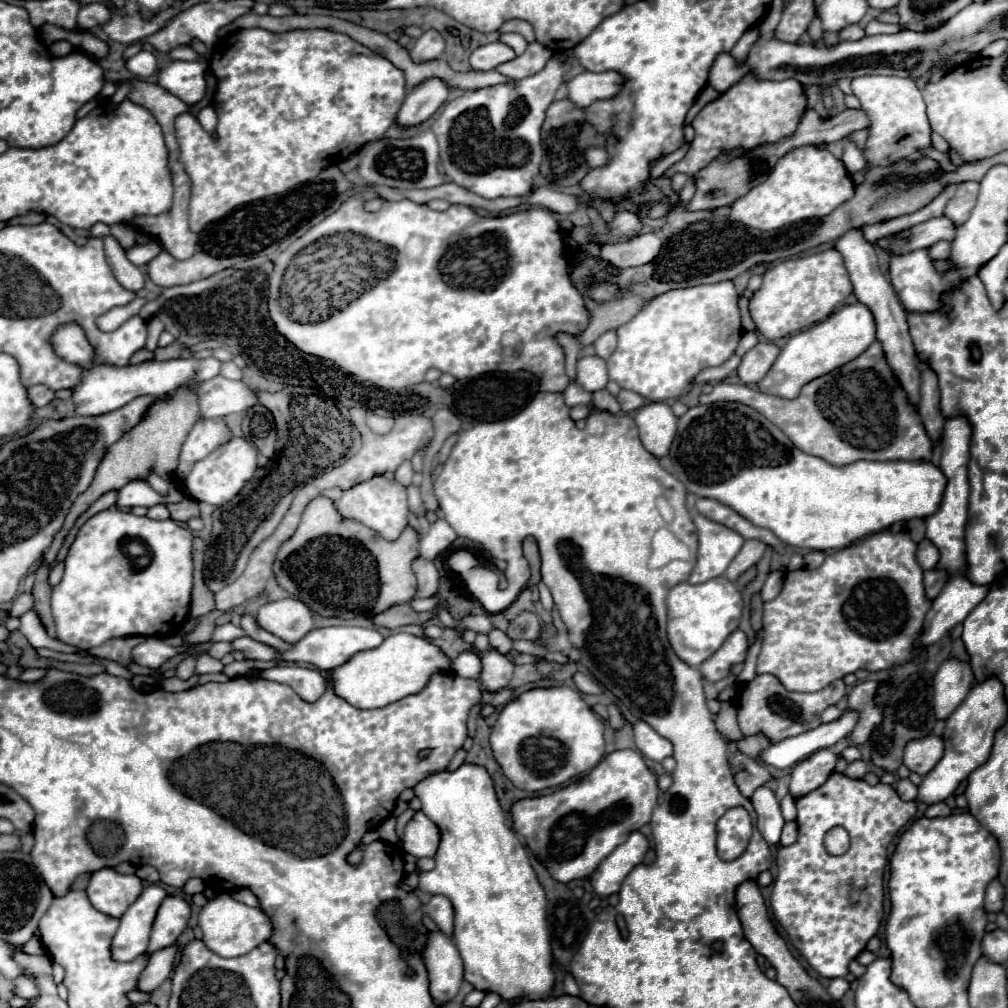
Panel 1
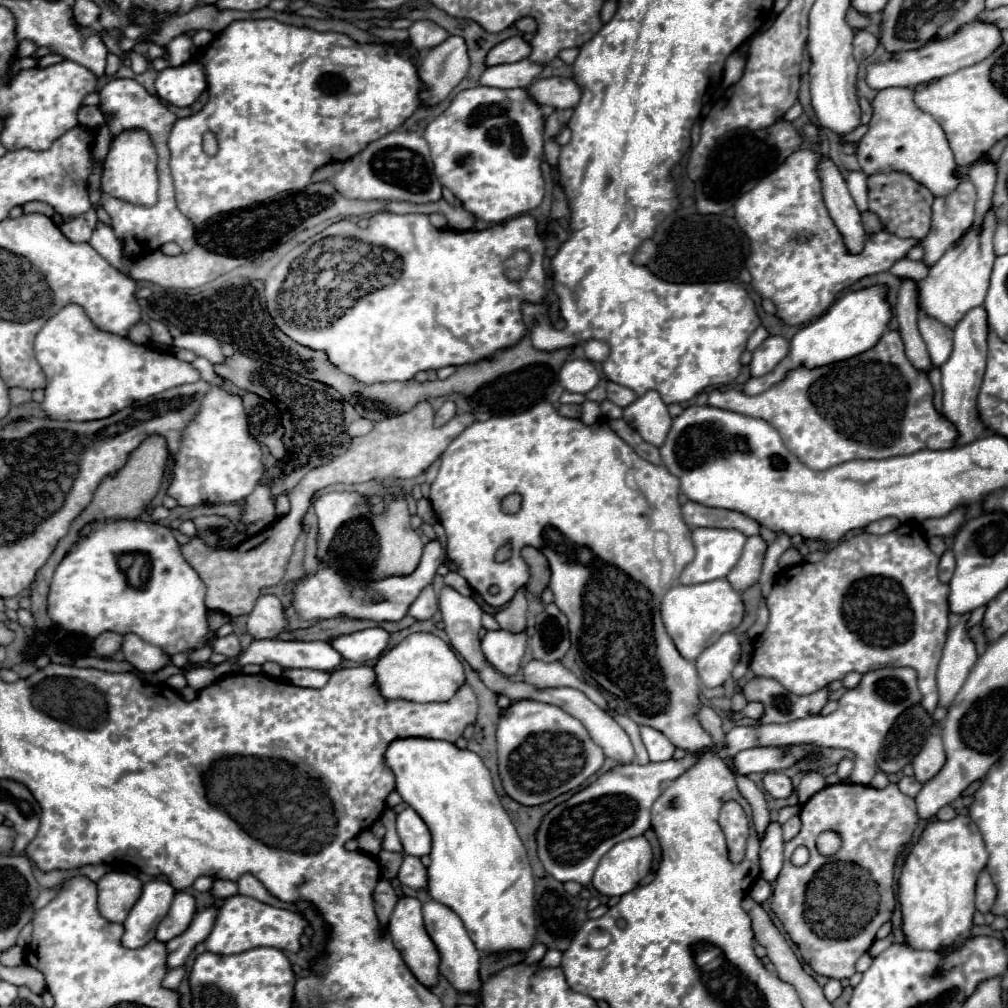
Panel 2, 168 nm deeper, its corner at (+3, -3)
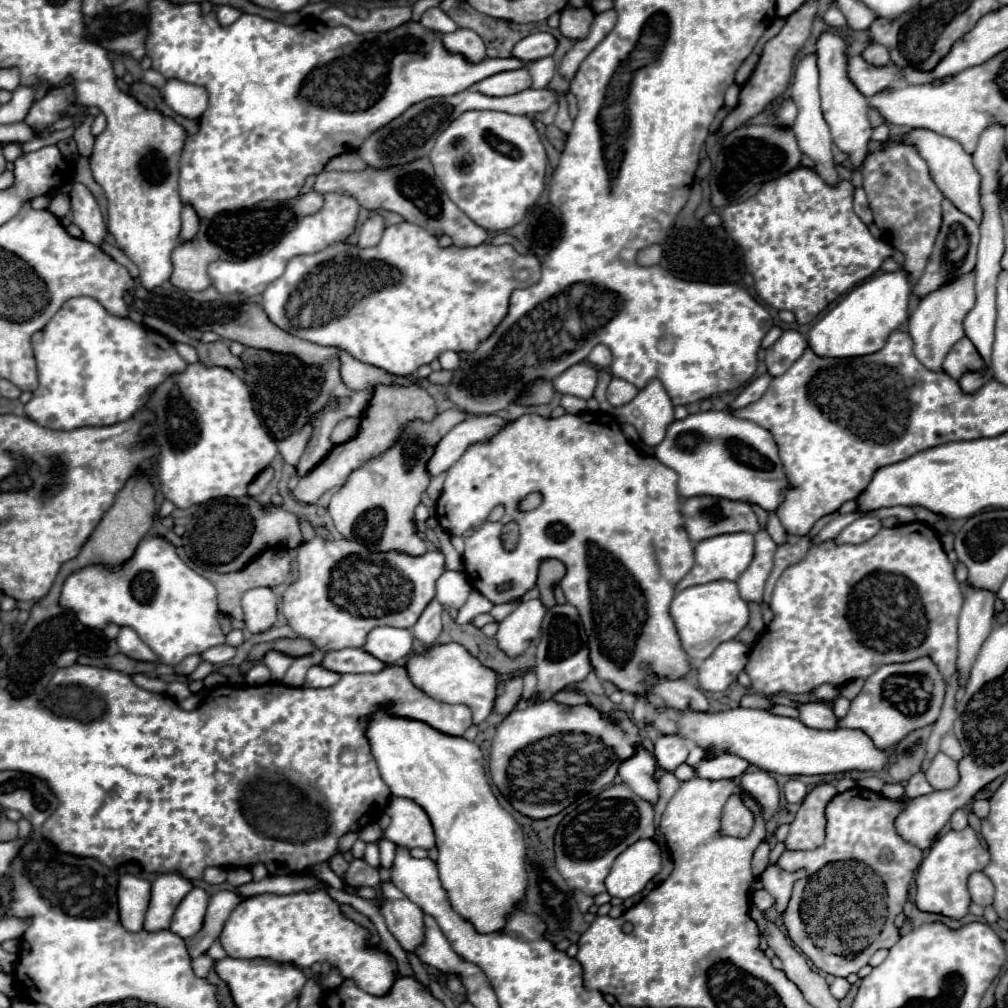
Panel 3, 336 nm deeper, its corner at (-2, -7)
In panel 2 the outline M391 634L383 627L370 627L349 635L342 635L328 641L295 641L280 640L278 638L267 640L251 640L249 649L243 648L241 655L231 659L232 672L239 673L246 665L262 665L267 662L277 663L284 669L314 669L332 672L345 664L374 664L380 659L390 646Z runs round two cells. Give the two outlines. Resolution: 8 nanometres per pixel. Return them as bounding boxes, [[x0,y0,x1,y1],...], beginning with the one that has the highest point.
[[330,627,391,664],[231,638,345,673]]

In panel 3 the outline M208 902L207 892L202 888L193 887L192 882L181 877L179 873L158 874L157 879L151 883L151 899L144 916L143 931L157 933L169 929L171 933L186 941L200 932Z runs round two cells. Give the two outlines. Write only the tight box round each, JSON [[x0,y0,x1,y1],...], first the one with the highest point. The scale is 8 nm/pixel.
[[143,873,192,933],[169,887,208,941]]

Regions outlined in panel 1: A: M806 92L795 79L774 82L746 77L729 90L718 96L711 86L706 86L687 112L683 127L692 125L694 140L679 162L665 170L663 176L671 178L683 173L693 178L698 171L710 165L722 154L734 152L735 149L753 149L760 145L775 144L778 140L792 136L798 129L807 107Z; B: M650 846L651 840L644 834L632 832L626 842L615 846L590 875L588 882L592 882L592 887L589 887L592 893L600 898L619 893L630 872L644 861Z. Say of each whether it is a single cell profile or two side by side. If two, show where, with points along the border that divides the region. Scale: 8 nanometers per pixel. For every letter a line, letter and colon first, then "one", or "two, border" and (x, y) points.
A: two, border (719, 96), (709, 101), (691, 120), (691, 123)
B: one

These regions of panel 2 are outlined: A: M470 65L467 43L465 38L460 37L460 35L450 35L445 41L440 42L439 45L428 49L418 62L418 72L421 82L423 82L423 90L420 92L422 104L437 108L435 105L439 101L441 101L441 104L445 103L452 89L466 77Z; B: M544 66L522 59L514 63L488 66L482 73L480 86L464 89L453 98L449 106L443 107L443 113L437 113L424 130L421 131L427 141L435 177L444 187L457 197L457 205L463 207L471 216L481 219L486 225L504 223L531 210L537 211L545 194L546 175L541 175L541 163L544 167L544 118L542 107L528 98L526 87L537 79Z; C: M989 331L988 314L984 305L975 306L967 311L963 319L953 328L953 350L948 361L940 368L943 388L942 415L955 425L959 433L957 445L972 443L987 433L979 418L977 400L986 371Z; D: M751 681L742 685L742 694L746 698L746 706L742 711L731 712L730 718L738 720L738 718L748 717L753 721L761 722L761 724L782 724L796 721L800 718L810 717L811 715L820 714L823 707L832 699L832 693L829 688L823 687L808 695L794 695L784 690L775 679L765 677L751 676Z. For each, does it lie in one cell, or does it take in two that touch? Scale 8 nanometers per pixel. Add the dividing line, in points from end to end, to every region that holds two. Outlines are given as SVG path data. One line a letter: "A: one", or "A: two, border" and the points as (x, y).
A: one
B: two, border (480, 86), (495, 86), (498, 88), (522, 87), (525, 89)
C: one
D: two, border (746, 702), (756, 700), (763, 705), (763, 713), (758, 719), (759, 721)

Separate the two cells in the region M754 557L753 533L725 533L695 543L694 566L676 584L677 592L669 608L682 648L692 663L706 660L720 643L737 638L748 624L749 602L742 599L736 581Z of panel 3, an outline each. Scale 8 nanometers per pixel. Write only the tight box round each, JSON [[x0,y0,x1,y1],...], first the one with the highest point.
[[676,532,755,592],[669,581,749,664]]

